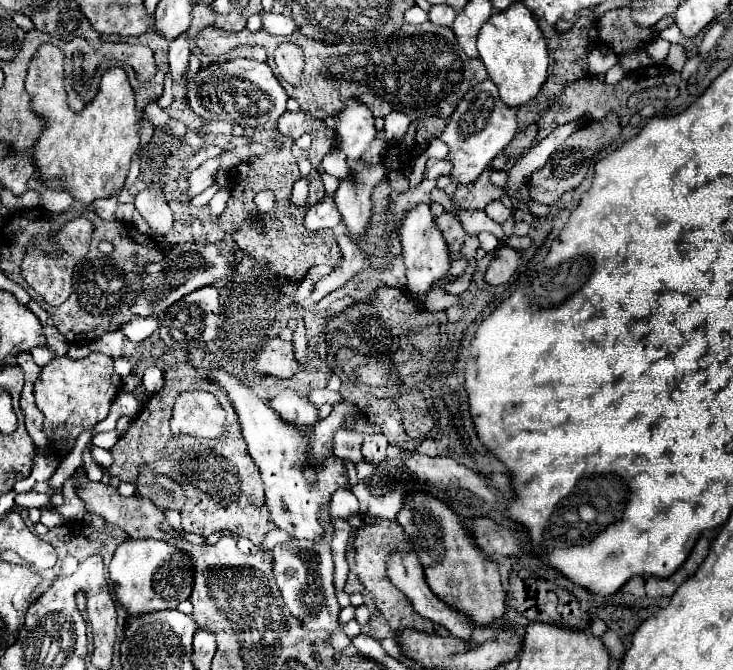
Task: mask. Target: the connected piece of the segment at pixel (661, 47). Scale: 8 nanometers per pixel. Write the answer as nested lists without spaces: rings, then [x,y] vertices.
[[[656,37],[652,43],[646,46],[646,51],[656,64],[663,64],[670,48],[670,43],[660,37]]]

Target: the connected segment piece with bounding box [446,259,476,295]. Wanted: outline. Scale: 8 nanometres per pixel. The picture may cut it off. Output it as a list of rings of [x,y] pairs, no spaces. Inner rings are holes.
[[[470,259],[470,263],[468,263],[466,271],[460,275],[460,279],[458,279],[458,281],[454,281],[454,283],[450,283],[450,285],[446,287],[446,293],[462,295],[462,293],[468,289],[468,285],[470,285],[470,277],[472,277],[474,269],[476,269],[476,259]]]

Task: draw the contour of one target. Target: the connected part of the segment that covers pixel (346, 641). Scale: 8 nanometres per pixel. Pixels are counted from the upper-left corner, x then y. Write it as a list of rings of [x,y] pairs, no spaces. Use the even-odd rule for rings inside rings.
[[[341,628],[335,630],[331,637],[330,641],[332,647],[336,652],[341,652],[344,648],[352,644],[352,638],[349,638]]]

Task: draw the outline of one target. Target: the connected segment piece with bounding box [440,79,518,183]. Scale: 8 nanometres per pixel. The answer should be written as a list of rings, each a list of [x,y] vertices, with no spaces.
[[[490,79],[474,85],[458,103],[456,111],[450,117],[448,127],[440,137],[450,147],[448,157],[454,165],[450,173],[452,179],[458,183],[474,181],[516,135],[518,131],[516,117],[518,109],[504,105],[504,101],[498,95],[498,87]]]

